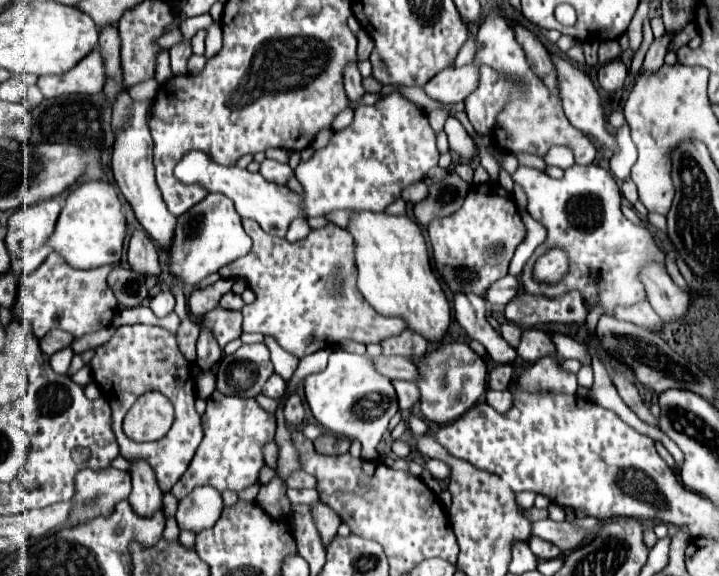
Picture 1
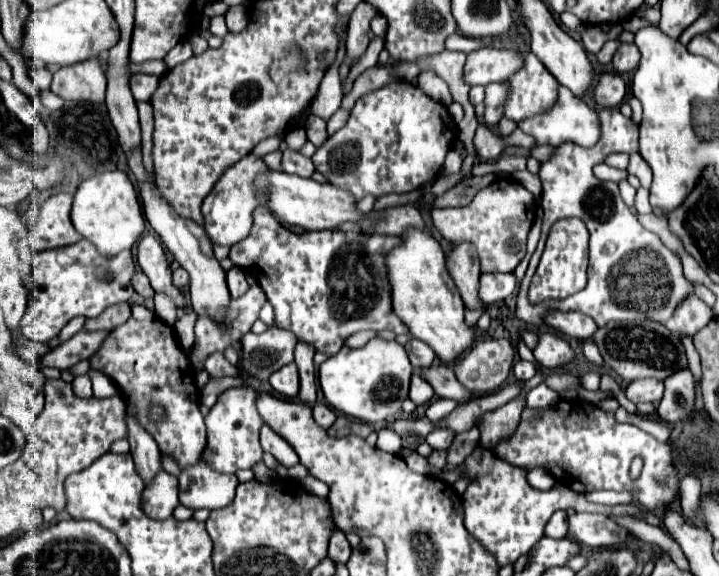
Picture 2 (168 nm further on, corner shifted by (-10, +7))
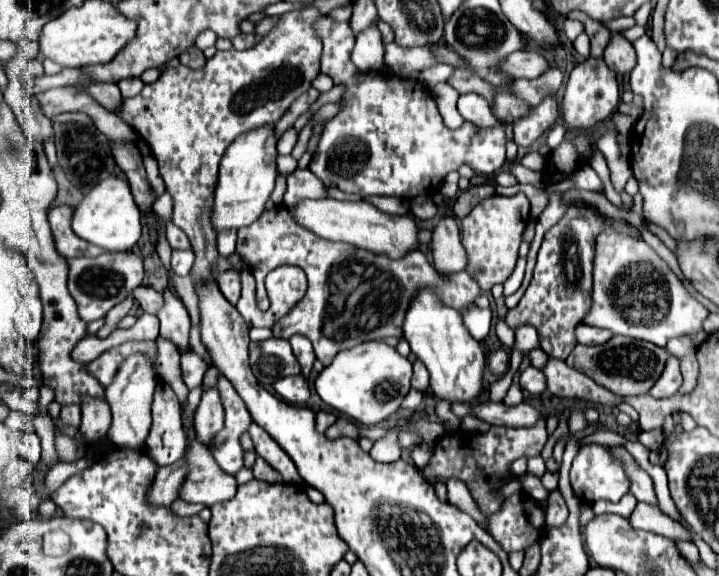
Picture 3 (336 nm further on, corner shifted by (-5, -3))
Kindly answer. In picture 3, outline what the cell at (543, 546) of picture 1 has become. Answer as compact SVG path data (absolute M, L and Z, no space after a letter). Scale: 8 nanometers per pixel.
M558 489L550 491L550 509L546 513L546 525L548 527L558 527L566 521L566 517L568 517L568 507L562 499L562 493Z

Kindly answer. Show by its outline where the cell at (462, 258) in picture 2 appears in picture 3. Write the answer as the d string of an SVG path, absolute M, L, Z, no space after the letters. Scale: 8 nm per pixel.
M452 213L444 215L434 229L432 237L434 249L434 267L442 275L452 275L466 269L466 249L460 243L458 221Z

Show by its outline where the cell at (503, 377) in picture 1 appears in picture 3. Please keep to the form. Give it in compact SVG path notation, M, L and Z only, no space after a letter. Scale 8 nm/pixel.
M528 367L522 375L520 375L520 387L532 395L540 395L546 391L546 377L542 375L542 369L536 367Z

